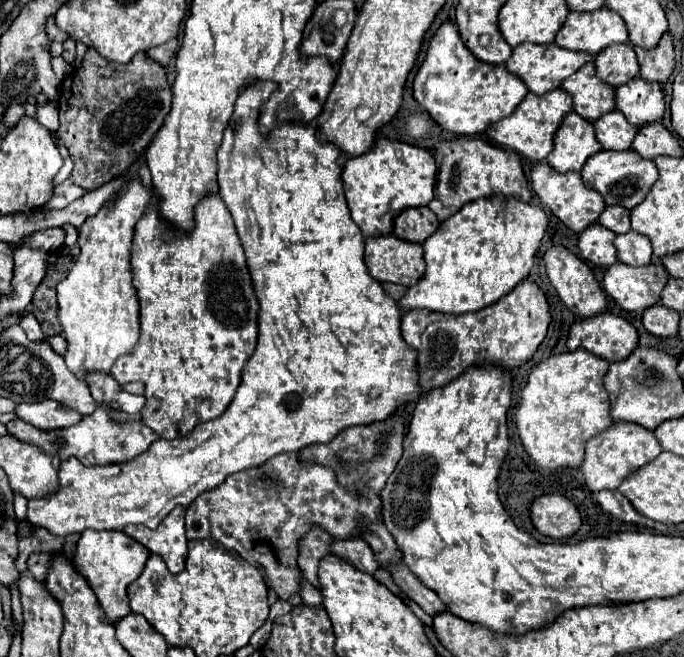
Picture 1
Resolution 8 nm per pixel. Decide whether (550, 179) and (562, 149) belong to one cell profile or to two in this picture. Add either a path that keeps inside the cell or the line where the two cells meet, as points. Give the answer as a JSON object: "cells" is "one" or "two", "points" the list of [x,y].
{"cells":"two","points":[[546,161],[555,170],[557,170],[557,172],[580,172]]}

